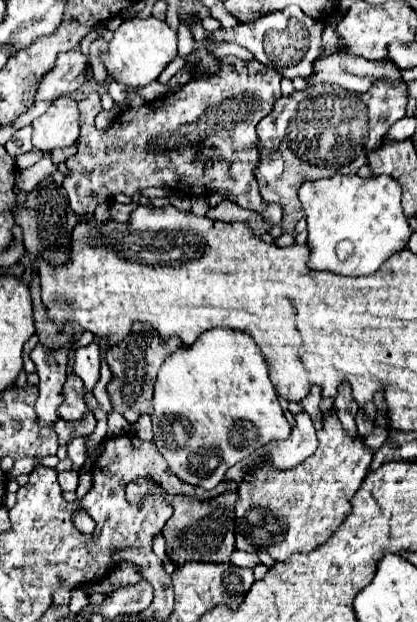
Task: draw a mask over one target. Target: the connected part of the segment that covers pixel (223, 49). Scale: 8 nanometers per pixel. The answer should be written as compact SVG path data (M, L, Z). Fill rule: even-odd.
M234 43L211 44L209 46L209 52L218 58L229 55L236 56L243 60L252 60L254 58L247 49L240 47Z

